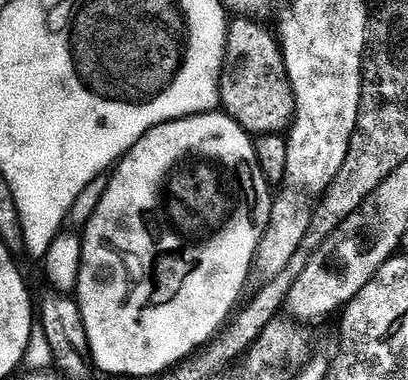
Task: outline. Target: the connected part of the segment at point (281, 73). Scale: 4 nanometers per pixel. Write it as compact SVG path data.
M253 17L234 19L226 31L226 55L218 77L221 109L251 136L282 134L294 118L294 93L279 39Z

